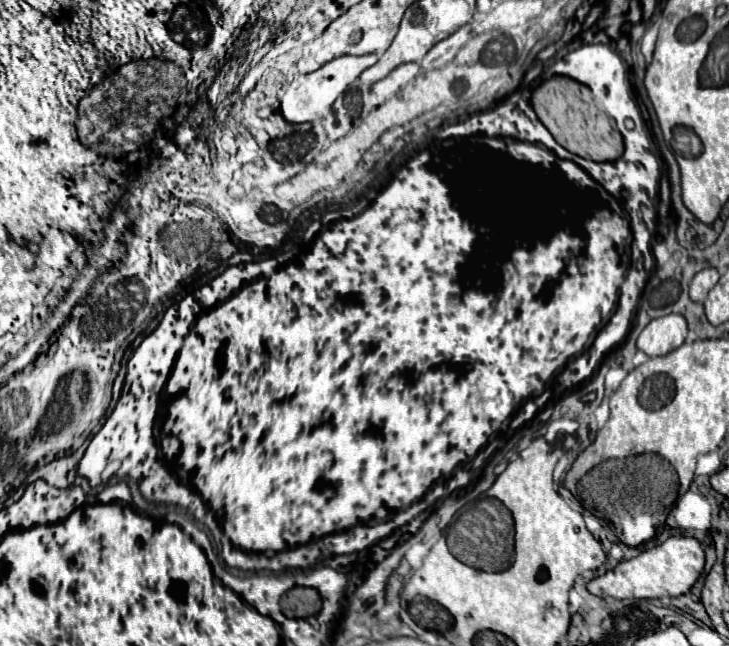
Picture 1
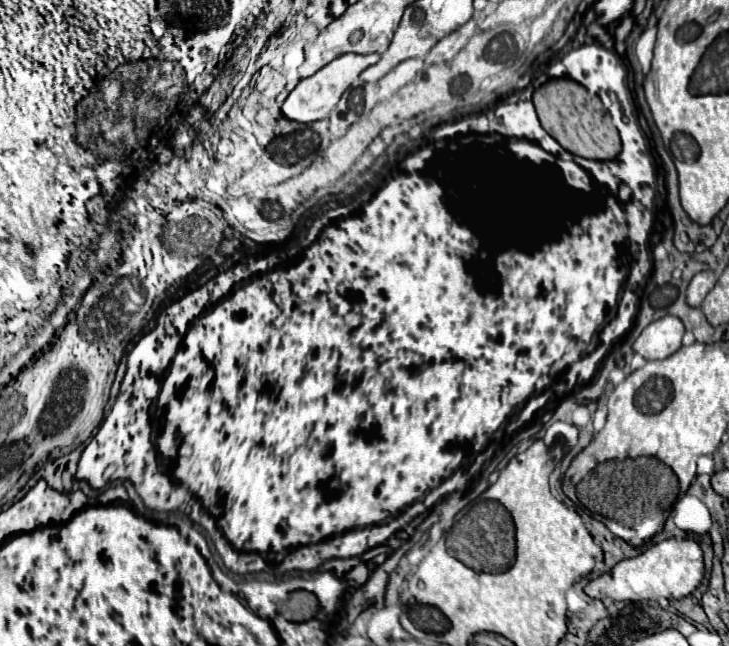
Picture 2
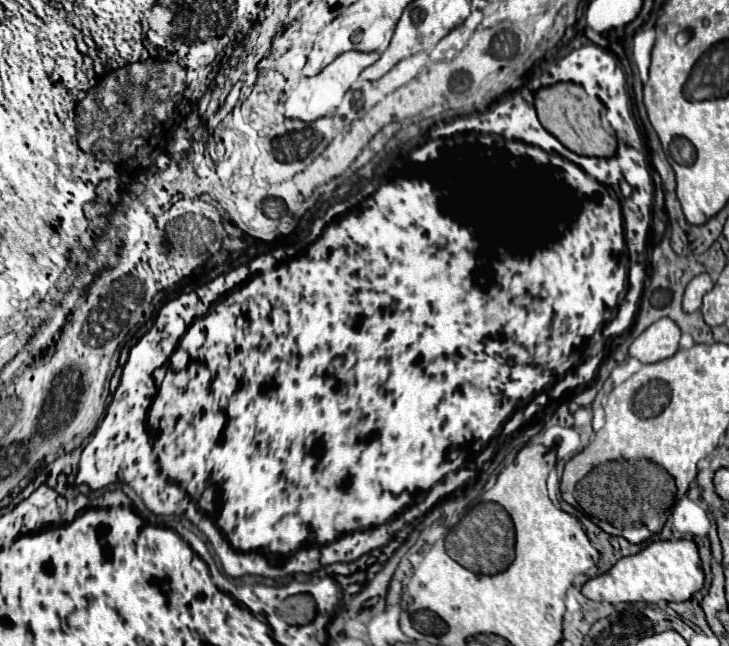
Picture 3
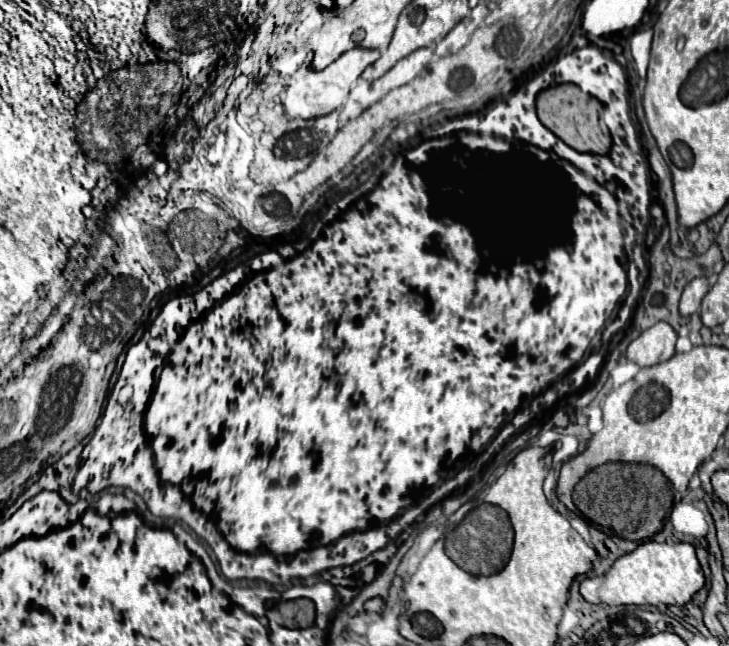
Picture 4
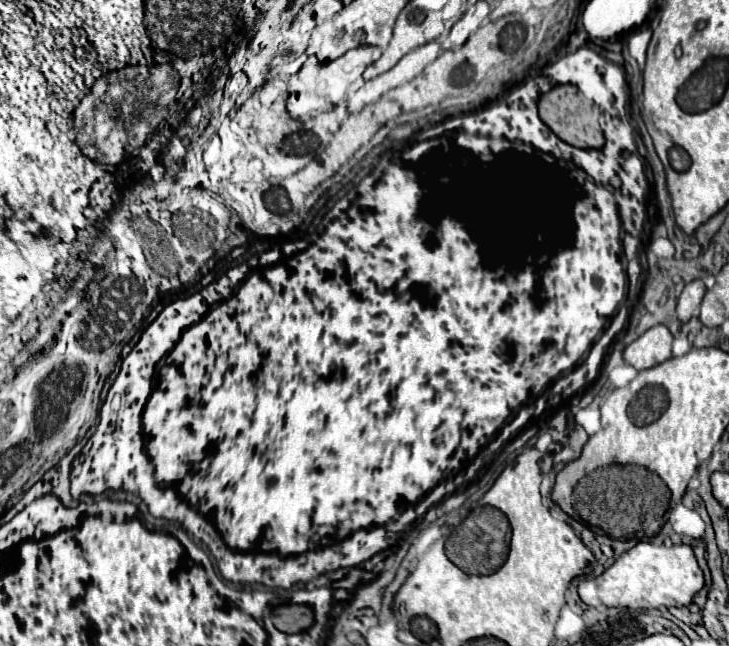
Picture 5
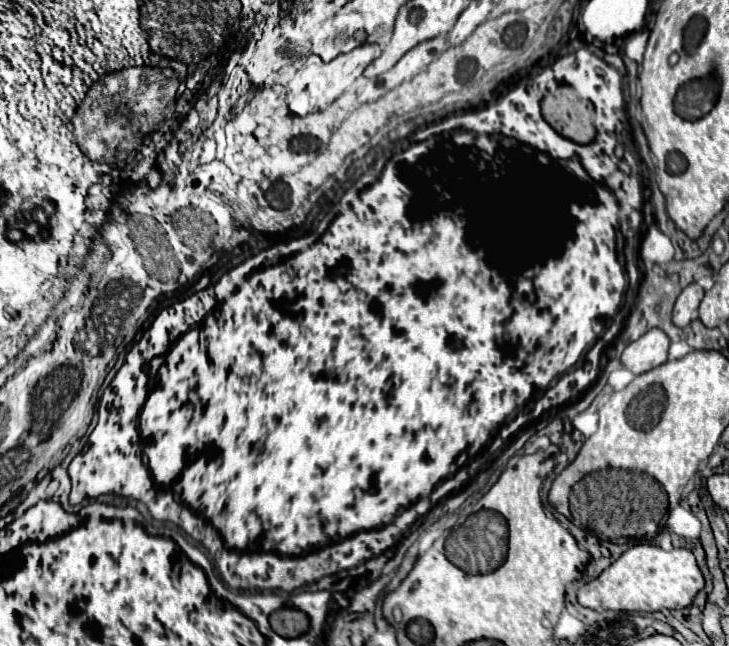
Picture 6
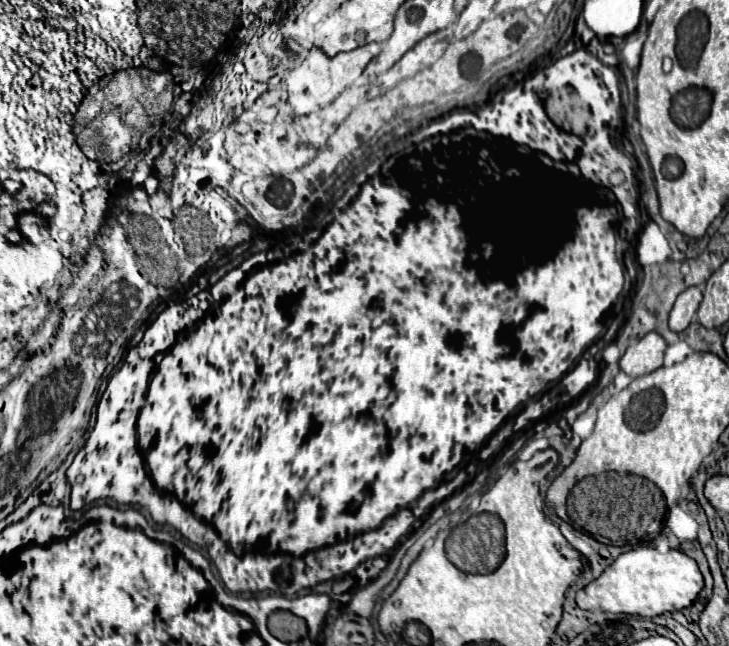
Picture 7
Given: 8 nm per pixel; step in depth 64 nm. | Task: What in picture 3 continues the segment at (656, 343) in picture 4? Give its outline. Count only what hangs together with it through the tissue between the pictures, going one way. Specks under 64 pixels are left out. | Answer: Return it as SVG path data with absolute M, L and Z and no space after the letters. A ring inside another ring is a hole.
M662 318L630 344L630 356L638 358L642 364L660 362L678 350L678 340L680 328L670 318Z

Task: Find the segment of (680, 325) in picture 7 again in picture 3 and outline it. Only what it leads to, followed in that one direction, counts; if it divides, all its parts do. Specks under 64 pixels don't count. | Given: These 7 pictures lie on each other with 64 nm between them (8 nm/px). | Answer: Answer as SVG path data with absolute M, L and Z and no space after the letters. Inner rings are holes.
M698 274L690 280L690 284L686 286L684 292L684 300L682 300L682 310L684 312L696 312L702 306L702 298L706 292L712 290L712 280L708 274Z

